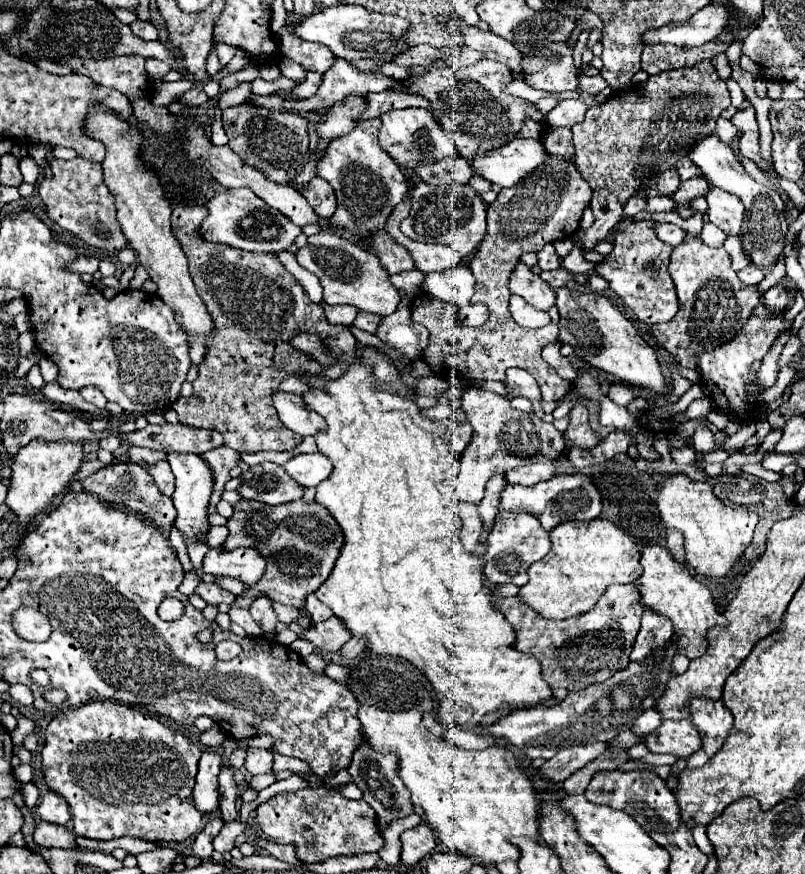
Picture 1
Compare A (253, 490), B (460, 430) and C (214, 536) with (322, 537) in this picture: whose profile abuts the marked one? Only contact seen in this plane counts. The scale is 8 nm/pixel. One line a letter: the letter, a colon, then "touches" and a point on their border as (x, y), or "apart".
A: touches (271, 504)
B: touches (339, 548)
C: touches (227, 536)

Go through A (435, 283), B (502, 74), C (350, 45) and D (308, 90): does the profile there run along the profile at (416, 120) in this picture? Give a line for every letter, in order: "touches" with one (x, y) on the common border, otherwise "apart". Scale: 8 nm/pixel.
A: apart
B: touches (444, 130)
C: apart
D: apart

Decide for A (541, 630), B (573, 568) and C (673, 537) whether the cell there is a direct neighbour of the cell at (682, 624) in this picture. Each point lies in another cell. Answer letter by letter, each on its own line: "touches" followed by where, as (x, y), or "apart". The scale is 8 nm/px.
A: touches (638, 594)
B: touches (640, 565)
C: touches (671, 555)

